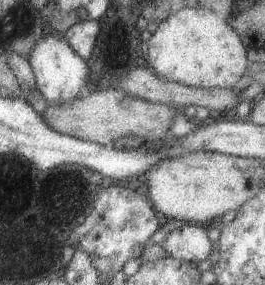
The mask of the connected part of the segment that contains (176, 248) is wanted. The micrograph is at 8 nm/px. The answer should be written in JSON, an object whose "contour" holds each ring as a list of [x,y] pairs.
{"contour":[[[186,223],[173,230],[160,247],[166,251],[166,257],[196,264],[208,258],[215,246],[208,239],[204,224]]]}

